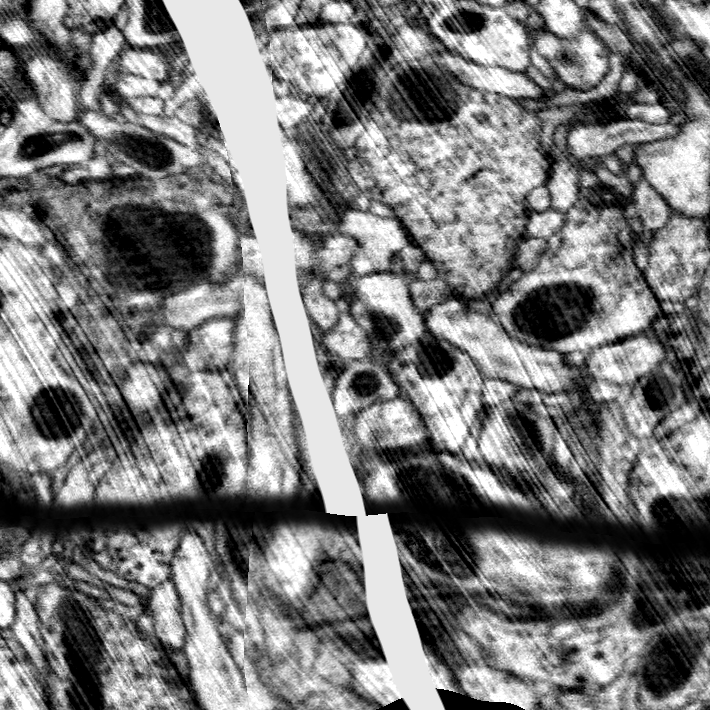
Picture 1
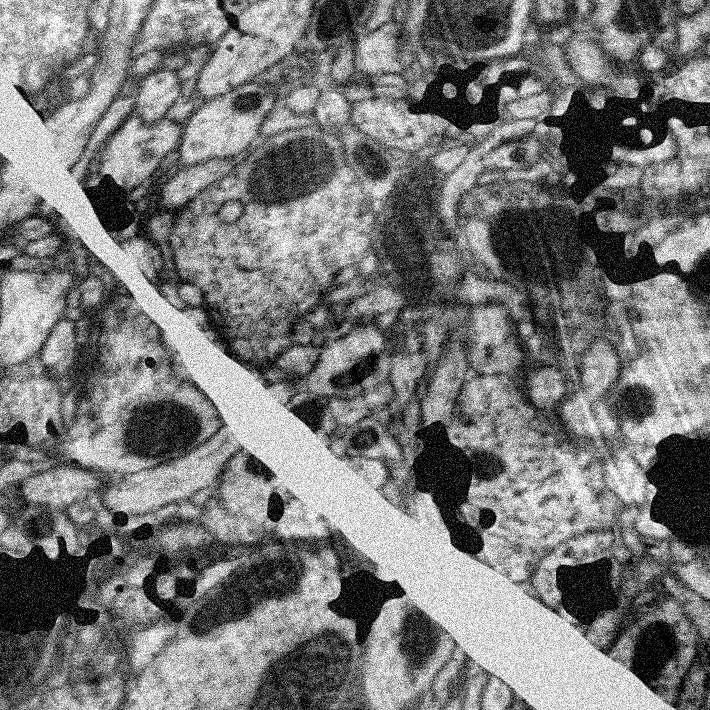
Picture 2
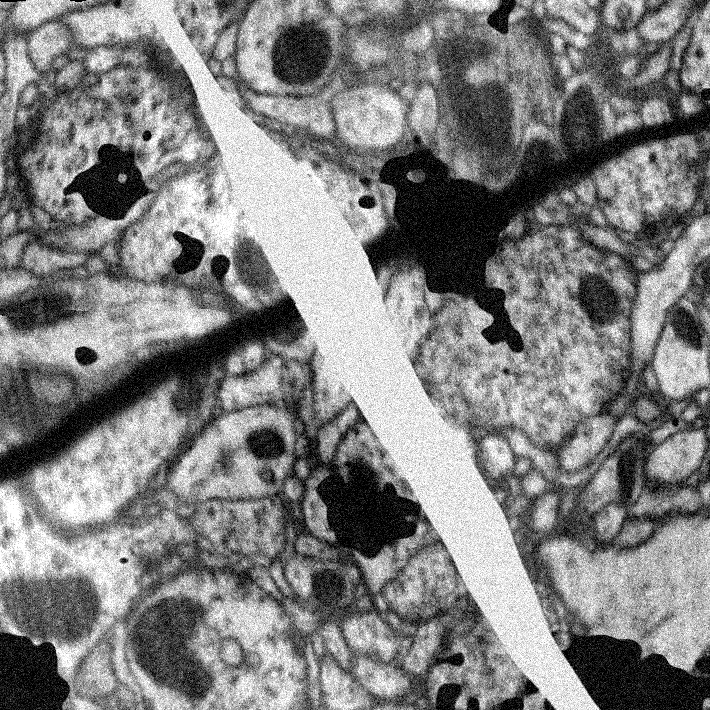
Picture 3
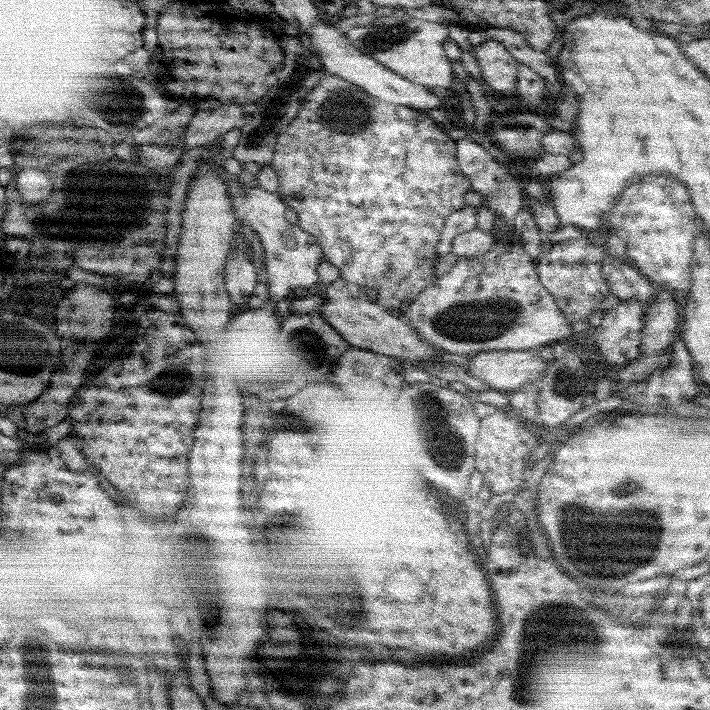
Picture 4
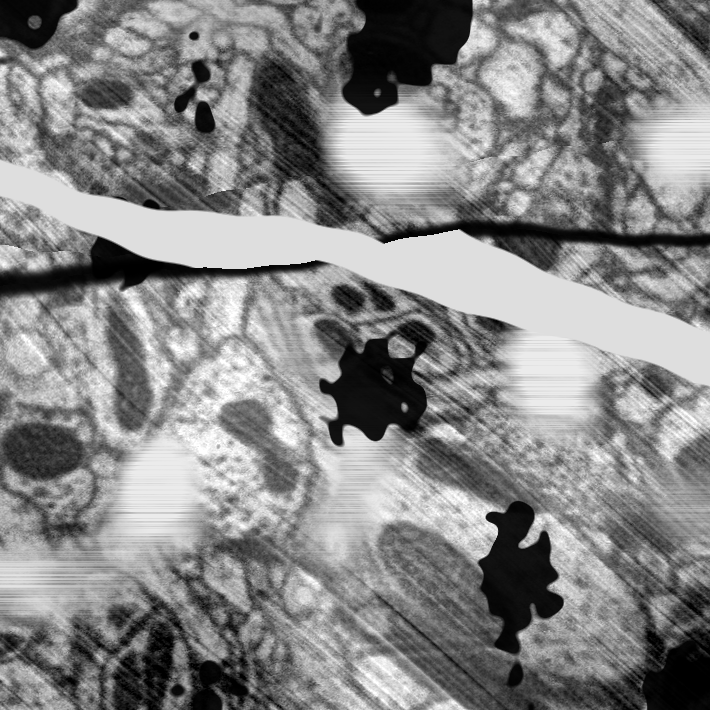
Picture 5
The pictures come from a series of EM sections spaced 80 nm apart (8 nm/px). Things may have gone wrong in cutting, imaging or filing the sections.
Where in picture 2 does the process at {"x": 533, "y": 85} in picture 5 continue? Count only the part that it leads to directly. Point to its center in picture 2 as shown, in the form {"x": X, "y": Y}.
{"x": 184, "y": 186}

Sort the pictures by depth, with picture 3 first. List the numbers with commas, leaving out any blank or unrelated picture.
3, 4, 1, 2, 5

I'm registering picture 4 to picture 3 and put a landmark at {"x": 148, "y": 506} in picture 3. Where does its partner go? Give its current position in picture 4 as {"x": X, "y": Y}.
{"x": 475, "y": 540}

